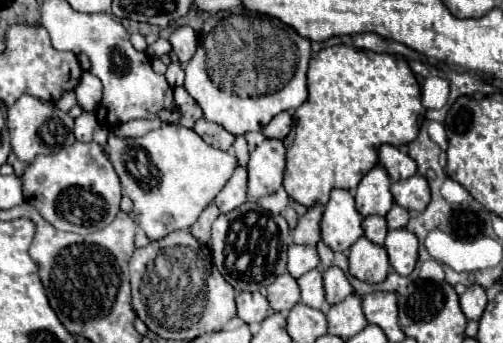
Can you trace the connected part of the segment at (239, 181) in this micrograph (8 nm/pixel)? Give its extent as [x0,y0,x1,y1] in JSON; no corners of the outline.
[215,166,247,214]

